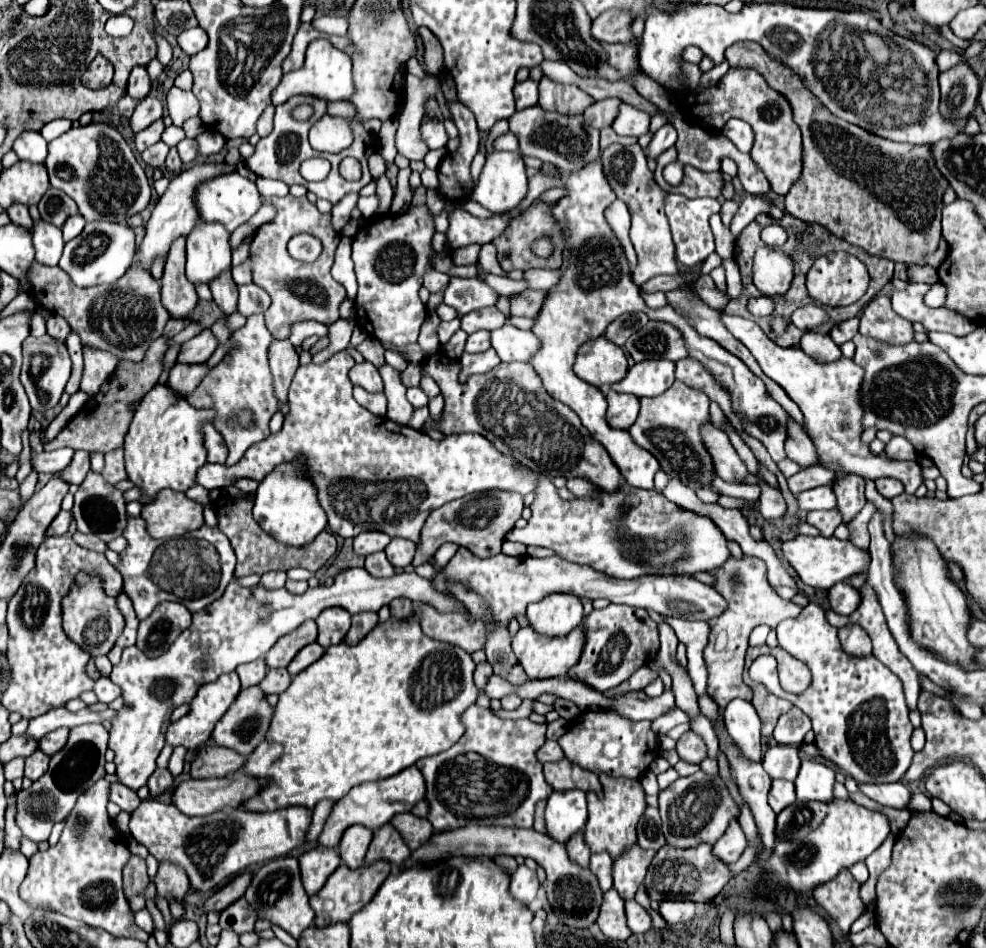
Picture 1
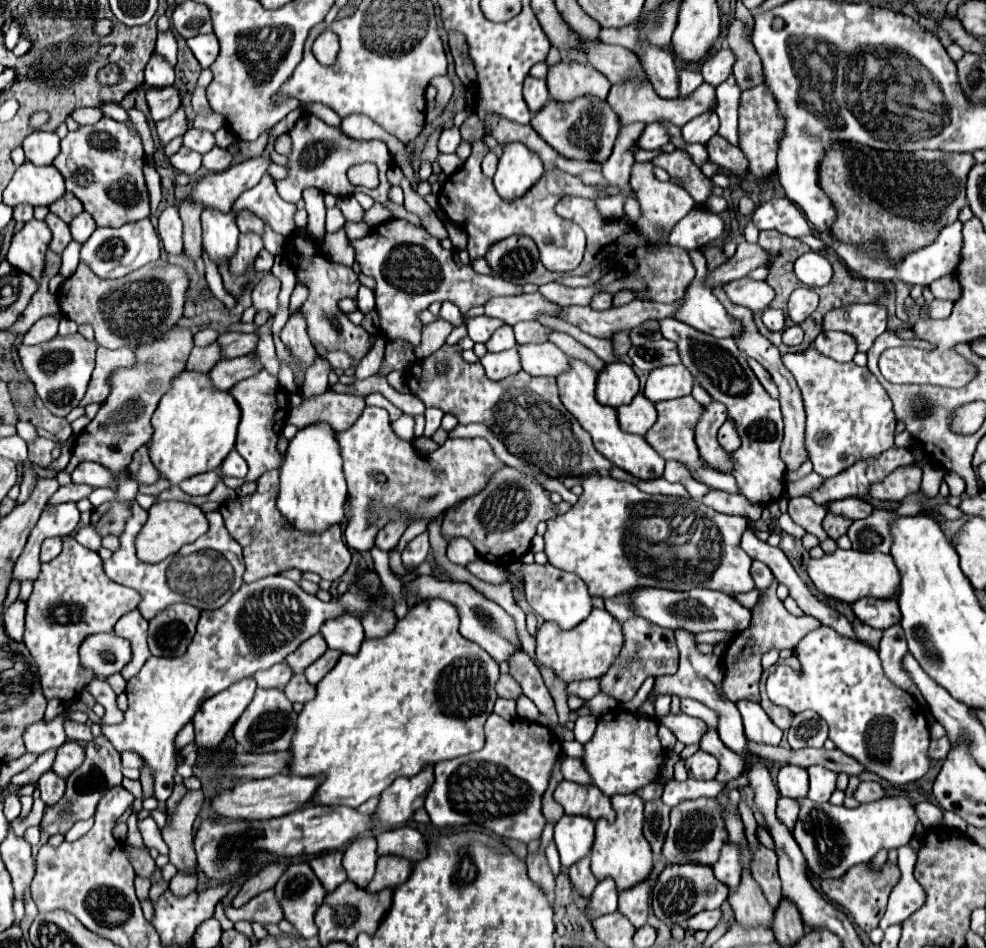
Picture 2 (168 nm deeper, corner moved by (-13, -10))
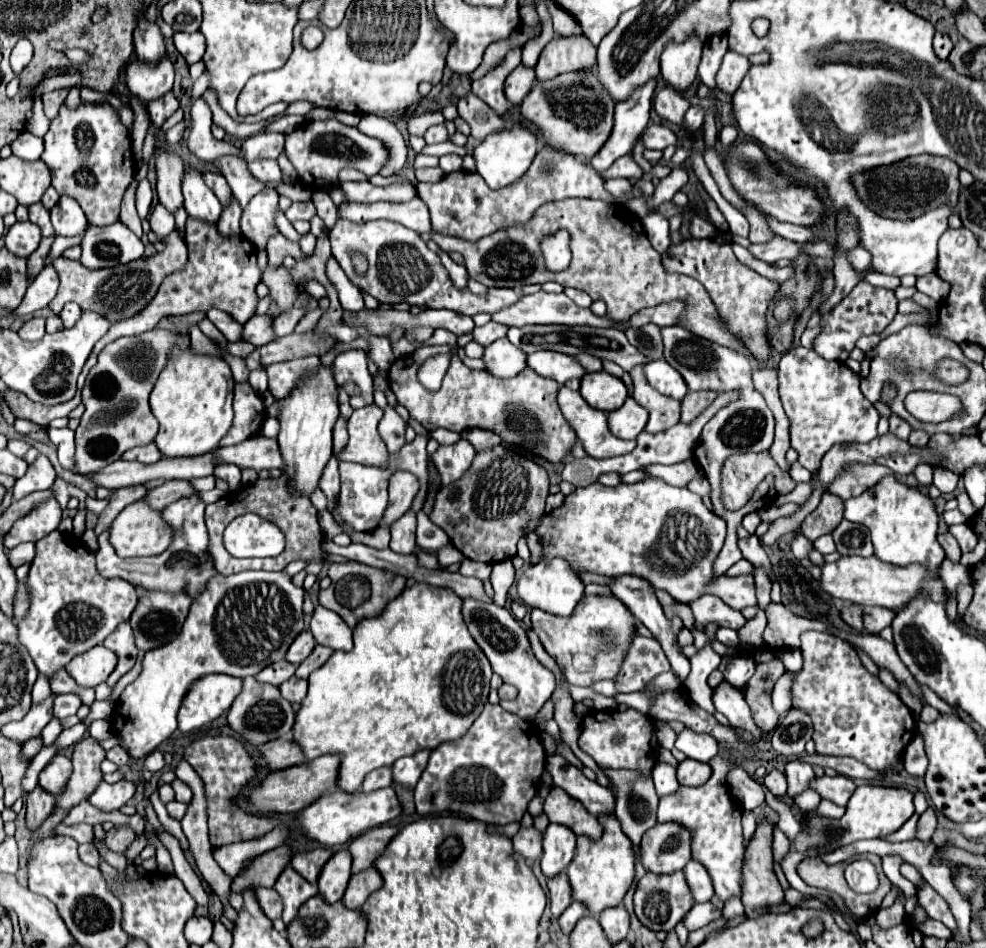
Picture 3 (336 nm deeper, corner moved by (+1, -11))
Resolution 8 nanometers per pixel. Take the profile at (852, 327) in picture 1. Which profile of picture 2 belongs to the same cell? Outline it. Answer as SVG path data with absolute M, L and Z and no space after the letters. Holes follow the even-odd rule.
M852 304L840 310L830 310L824 316L824 330L848 332L856 340L858 352L866 352L886 330L886 306Z

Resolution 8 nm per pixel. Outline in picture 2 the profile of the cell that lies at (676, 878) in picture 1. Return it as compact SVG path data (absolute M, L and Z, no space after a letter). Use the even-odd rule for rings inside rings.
M668 864L662 874L658 876L658 882L652 890L652 910L658 920L666 924L682 924L690 916L702 912L702 910L714 910L720 908L722 902L728 898L728 886L724 886L714 874L710 866L700 864Z

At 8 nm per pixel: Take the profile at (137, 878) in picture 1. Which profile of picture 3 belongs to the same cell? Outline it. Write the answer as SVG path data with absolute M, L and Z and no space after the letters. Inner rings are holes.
M112 827L106 833L106 845L112 851L120 851L124 853L126 847L134 841L134 831L130 831L130 827Z

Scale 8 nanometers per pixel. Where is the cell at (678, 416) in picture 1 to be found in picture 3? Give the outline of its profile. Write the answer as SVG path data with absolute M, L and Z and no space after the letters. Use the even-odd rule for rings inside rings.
M634 367L634 371L630 371L630 377L634 381L632 397L650 411L650 419L646 425L648 433L664 431L680 421L680 401L670 399L652 389L650 383L646 383L642 367Z

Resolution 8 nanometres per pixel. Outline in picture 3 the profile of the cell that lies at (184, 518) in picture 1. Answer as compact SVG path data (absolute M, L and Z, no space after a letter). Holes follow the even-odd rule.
M136 501L124 507L110 525L110 545L120 557L158 555L168 549L172 529L162 523L160 511Z

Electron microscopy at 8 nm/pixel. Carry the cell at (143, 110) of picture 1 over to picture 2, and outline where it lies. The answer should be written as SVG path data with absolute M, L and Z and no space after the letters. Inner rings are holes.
M174 86L164 88L164 90L152 88L146 92L146 100L148 100L152 122L160 122L168 118L168 114L174 114L180 108L180 96Z

